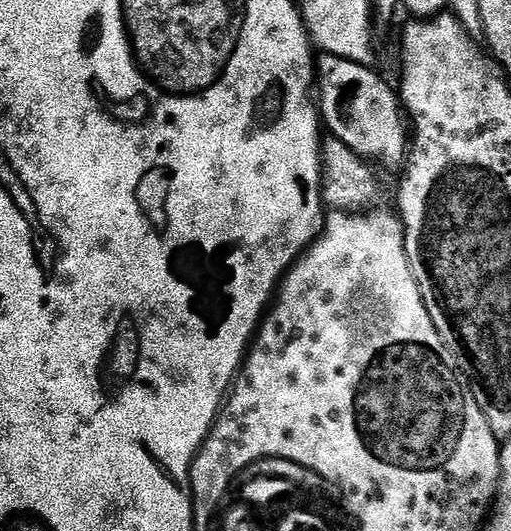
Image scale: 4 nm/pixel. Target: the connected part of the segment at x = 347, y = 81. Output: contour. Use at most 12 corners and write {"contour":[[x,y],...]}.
{"contour":[[322,54],[329,133],[375,163],[401,167],[408,118],[374,68]]}

